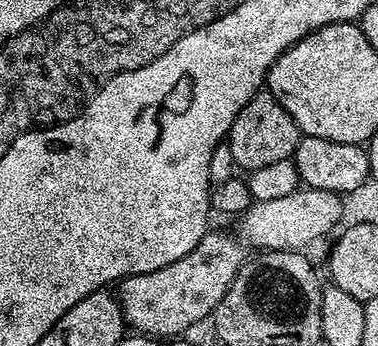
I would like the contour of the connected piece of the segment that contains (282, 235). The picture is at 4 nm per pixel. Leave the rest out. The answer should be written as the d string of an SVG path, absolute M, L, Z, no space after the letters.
M310 189L294 191L289 193L289 197L280 197L278 201L252 202L249 210L238 220L239 231L237 230L237 235L248 248L259 247L255 249L262 249L263 251L297 251L307 249L310 243L317 242L322 235L329 234L331 230L334 232L340 226L342 205L343 200L340 196L328 191L312 191Z

